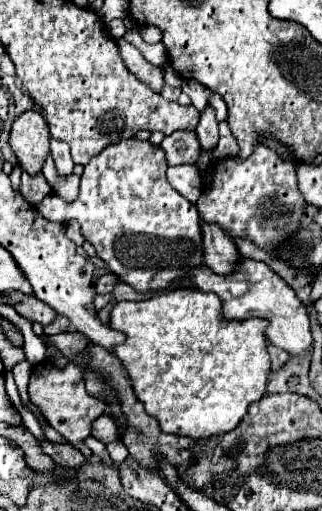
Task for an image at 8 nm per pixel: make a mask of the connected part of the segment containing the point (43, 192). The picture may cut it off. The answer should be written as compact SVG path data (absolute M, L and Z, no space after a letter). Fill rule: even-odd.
M23 172L19 192L23 194L23 198L25 198L29 204L37 206L37 204L47 196L47 194L51 194L51 186L49 186L49 182L45 180L43 174L29 176L27 172Z

